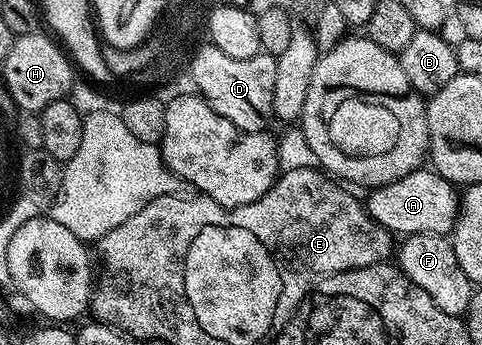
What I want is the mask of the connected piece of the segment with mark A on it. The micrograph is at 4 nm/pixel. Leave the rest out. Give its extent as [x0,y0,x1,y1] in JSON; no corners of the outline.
[364,167,459,235]

